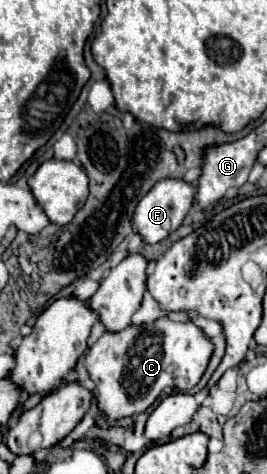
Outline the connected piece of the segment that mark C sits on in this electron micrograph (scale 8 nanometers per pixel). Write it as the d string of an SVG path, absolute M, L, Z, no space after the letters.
M160 317L154 323L148 325L130 325L120 333L104 333L86 353L84 367L90 373L90 379L94 381L96 389L96 401L98 409L106 419L118 421L122 417L134 417L138 413L144 413L166 387L174 387L176 391L190 391L200 377L204 375L208 361L212 355L212 343L204 339L204 333L192 323L192 321L170 321L168 317Z

